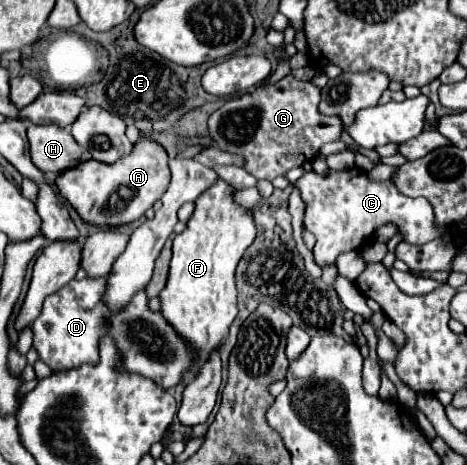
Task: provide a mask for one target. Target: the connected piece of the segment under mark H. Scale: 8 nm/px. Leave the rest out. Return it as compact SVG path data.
M29 125L27 127L31 159L43 173L61 173L75 167L77 163L89 161L91 155L85 151L65 129L57 125Z

